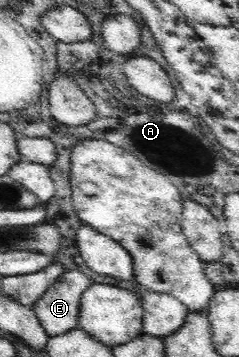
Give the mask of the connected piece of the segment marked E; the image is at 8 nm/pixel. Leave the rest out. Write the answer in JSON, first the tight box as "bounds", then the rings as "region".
{"bounds":[33,268,92,337],"region":[[[69,268],[33,304],[34,313],[48,337],[78,328],[80,301],[92,278],[78,268]]]}

